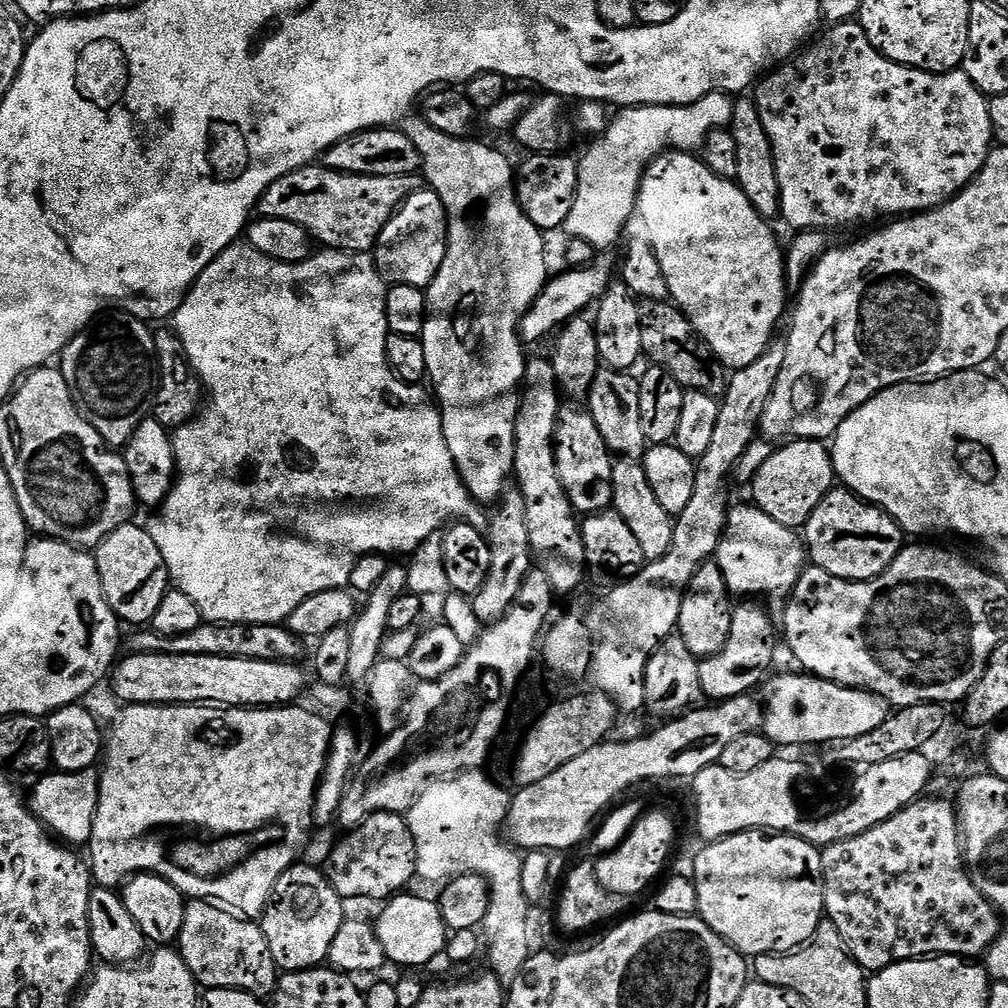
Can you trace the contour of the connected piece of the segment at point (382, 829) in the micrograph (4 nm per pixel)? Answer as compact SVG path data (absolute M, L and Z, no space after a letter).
M376 812L372 816L367 816L359 826L351 829L332 848L332 853L328 856L328 868L326 875L330 886L341 898L351 902L361 896L364 900L387 901L389 898L403 893L404 888L411 880L417 879L416 874L416 847L414 838L410 834L410 826L407 819L398 812Z

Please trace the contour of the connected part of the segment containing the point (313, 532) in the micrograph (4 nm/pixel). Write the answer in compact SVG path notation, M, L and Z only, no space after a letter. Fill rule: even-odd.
M237 242L230 245L222 254L218 254L218 258L214 258L214 262L210 262L210 266L206 266L206 270L202 270L202 274L192 283L191 288L188 289L185 295L184 301L180 303L180 309L171 317L171 327L182 342L184 352L188 355L188 361L192 364L192 371L198 377L199 383L206 389L206 403L203 405L199 415L171 433L172 450L176 459L176 475L174 477L172 491L168 493L168 497L164 500L164 503L159 505L158 511L155 513L157 516L152 521L147 521L146 527L148 533L154 538L154 542L158 542L158 550L162 550L162 558L166 562L169 581L179 591L185 592L190 597L190 602L194 602L194 606L198 606L201 617L207 623L278 624L287 621L291 612L298 609L298 606L302 605L303 600L310 598L311 595L334 590L335 588L347 589L350 568L355 564L359 556L365 556L368 552L379 552L381 554L406 552L406 554L412 554L422 542L426 542L426 538L437 535L449 522L463 522L477 526L485 523L485 509L468 493L468 487L462 482L460 472L457 470L454 458L450 454L450 446L446 446L444 418L440 415L437 401L427 391L424 393L423 391L425 389L421 385L403 384L393 374L392 367L388 364L388 359L386 358L386 342L390 333L388 323L386 322L387 293L388 288L386 287L386 282L382 279L380 271L376 268L376 261L367 252L338 252L332 250L332 260L328 260L328 264L324 264L324 250L320 250L309 256L308 259L297 264L278 264L275 260L266 258L266 254L262 254L258 250L251 248L248 243ZM272 316L276 316L276 320L280 320L281 324L268 324L268 320L272 320ZM288 444L304 444L304 448L308 448L308 452L312 452L312 456L316 456L316 472L308 472L308 476L300 476L300 472L292 472L292 468L288 468L288 464L284 464L284 448L288 448Z

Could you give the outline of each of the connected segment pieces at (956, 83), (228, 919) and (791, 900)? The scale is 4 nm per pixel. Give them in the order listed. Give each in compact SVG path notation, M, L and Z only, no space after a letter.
M840 22L829 28L832 29L820 41L817 39L815 43L805 47L799 54L773 68L754 88L758 114L762 114L762 126L766 126L766 134L770 138L770 146L774 150L782 220L785 220L792 230L848 228L851 224L860 224L863 220L874 219L875 216L904 218L909 214L928 212L931 208L939 208L940 205L957 196L966 185L976 179L976 175L986 162L988 153L994 147L990 110L988 109L989 97L973 86L972 79L963 70L943 74L923 72L917 68L907 68L905 64L895 64L893 60L886 59L881 52L874 50L874 46L870 46L870 38L866 38L866 34L858 22Z
M195 898L187 901L186 918L182 918L178 951L201 989L238 990L261 998L271 997L275 993L278 969L270 954L270 946L266 946L266 938L262 934L259 923L254 920L245 920L243 916L219 903Z
M753 830L751 832L735 832L733 836L727 836L725 840L713 840L703 845L704 849L696 856L696 861L692 864L690 875L696 882L698 890L698 906L696 907L700 919L714 930L727 944L737 948L746 958L757 956L770 956L773 954L783 954L794 952L804 947L815 937L820 921L825 919L824 911L824 875L822 874L821 849L815 844L807 844L802 838L787 834L769 834L764 830Z

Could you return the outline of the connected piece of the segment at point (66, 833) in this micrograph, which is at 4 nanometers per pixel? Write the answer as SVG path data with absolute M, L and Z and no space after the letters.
M87 768L81 772L52 770L41 775L37 780L40 781L32 788L32 800L30 796L32 813L39 818L41 824L48 829L53 837L59 838L65 845L87 845L92 823L98 810L100 777L97 769Z

